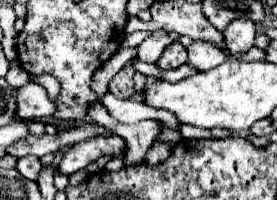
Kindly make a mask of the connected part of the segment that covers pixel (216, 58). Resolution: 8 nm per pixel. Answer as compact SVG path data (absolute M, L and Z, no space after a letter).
M194 42L188 48L188 62L186 64L194 66L200 72L206 72L206 70L212 70L212 68L220 66L224 60L226 60L226 54L220 48L216 48L214 44Z

